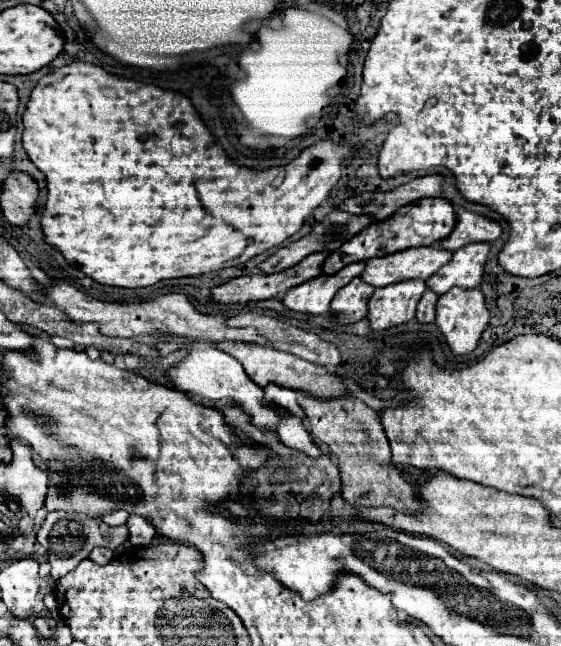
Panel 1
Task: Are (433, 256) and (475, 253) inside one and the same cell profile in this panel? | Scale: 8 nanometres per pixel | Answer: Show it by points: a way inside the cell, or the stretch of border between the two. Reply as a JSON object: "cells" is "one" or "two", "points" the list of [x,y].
{"cells":"two","points":[[426,281],[429,277],[435,275],[443,265],[449,263],[453,258],[454,252]]}

